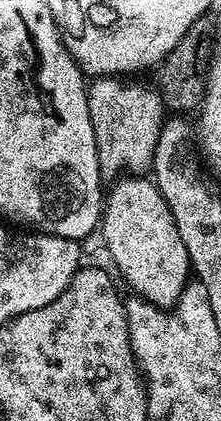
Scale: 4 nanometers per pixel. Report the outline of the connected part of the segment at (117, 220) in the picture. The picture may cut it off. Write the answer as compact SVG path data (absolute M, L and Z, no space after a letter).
M128 174L106 192L101 216L103 243L119 270L118 278L132 287L138 298L149 301L155 307L170 309L181 297L192 278L189 253L185 253L185 241L173 221L173 213L155 188L154 182L143 175Z

